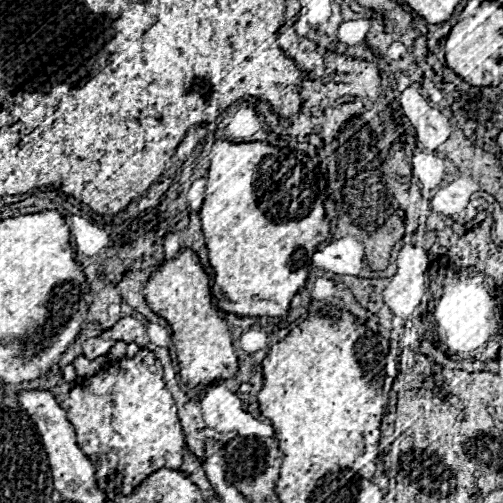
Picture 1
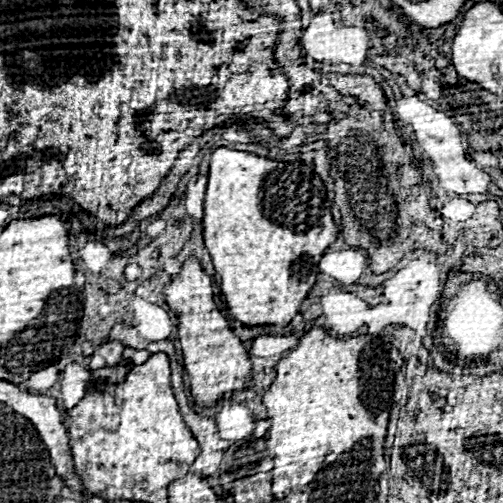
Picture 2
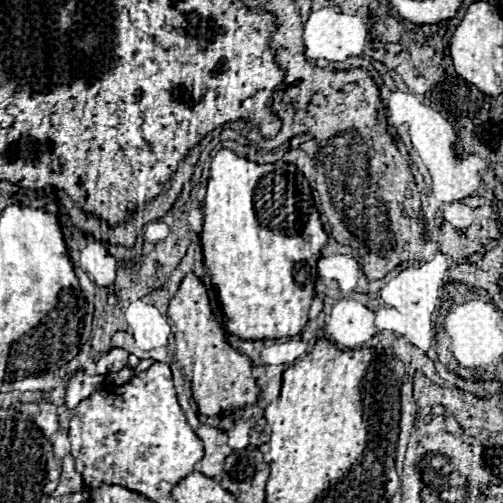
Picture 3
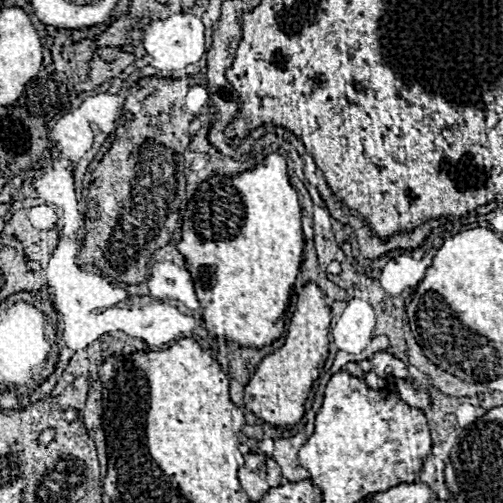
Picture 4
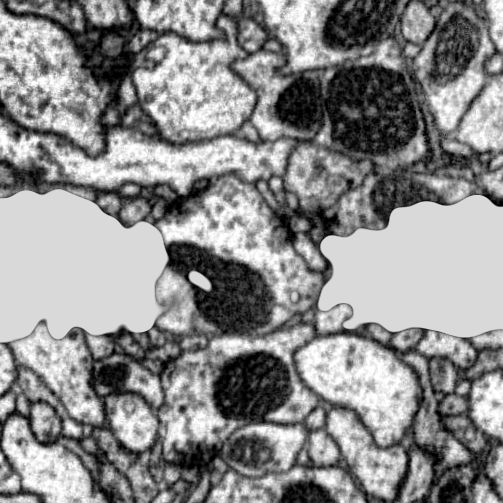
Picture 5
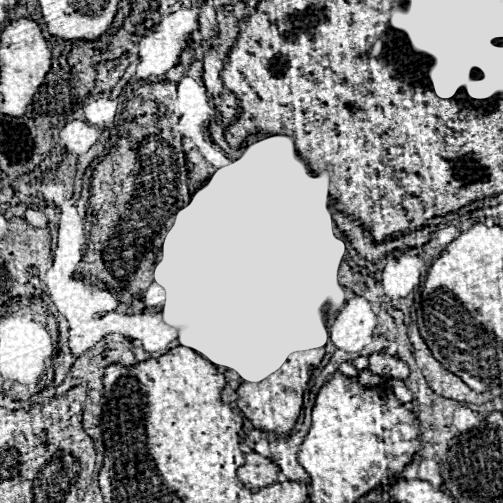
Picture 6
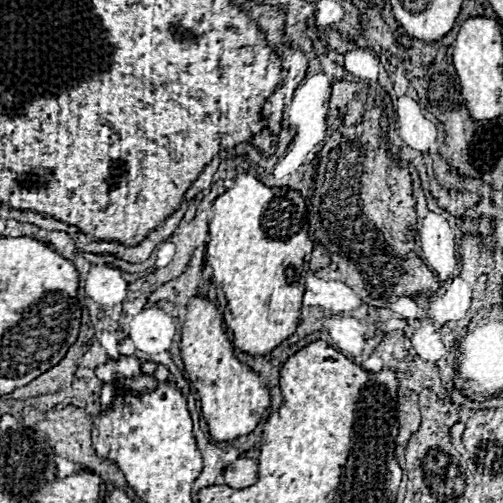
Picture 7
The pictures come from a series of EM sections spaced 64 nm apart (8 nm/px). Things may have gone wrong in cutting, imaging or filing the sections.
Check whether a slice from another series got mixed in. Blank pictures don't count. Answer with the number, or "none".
5

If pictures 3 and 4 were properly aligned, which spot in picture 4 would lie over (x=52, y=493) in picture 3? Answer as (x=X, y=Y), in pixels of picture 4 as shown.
(x=449, y=497)

